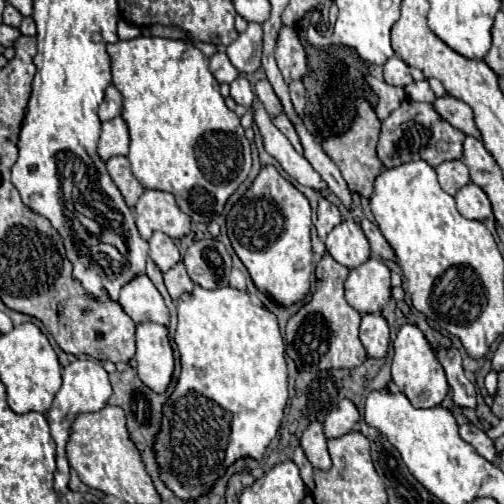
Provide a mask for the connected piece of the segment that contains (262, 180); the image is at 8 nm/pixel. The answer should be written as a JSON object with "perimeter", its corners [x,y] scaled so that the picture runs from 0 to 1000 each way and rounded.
{"perimeter":[[[544,329],[516,337],[500,369],[448,429],[464,500],[492,532],[508,571],[556,607],[599,599],[615,579],[615,548],[623,536],[615,429],[619,417],[607,389],[560,353]]]}

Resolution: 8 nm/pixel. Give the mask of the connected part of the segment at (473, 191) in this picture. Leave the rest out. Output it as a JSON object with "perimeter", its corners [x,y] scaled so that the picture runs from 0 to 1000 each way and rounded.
{"perimeter":[[[929,365],[929,369],[913,373],[913,381],[905,381],[901,397],[905,397],[913,425],[929,437],[964,437],[976,429],[972,397],[960,385],[960,377],[944,365]]]}

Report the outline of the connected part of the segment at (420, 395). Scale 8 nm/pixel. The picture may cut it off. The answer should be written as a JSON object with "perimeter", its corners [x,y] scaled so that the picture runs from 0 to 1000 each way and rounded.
{"perimeter":[[[802,643],[786,663],[782,710],[778,710],[778,754],[790,766],[790,774],[798,782],[806,782],[806,790],[825,810],[869,806],[889,778],[881,730],[873,730],[873,718],[865,714],[857,690],[853,690],[853,679],[833,659],[833,651],[821,643]]]}

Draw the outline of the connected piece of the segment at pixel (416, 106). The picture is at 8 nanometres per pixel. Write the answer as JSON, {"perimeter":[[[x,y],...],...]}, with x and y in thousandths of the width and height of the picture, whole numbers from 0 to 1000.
{"perimeter":[[[802,198],[758,242],[758,262],[750,274],[746,306],[766,333],[786,333],[786,329],[817,321],[817,317],[845,317],[857,333],[865,333],[869,325],[877,325],[885,317],[909,317],[913,313],[917,278],[921,278],[921,262],[913,262],[897,246],[889,246],[861,218],[857,206]]]}

